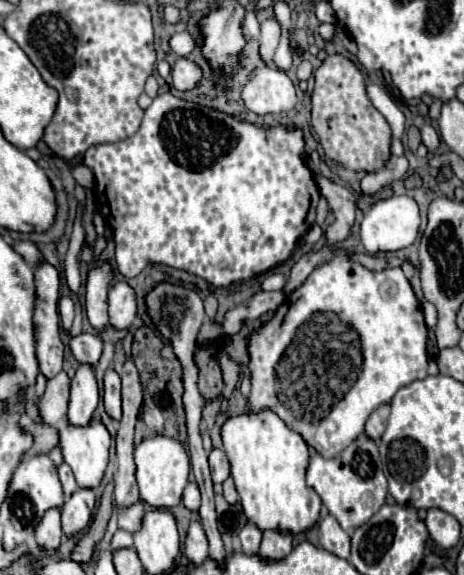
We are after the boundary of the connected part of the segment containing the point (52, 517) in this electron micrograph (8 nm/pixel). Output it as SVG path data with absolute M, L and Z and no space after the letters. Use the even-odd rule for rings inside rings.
M53 507L43 515L39 525L35 527L35 539L45 551L51 553L51 551L55 551L59 547L61 537L63 537L61 511L59 511L59 507Z

